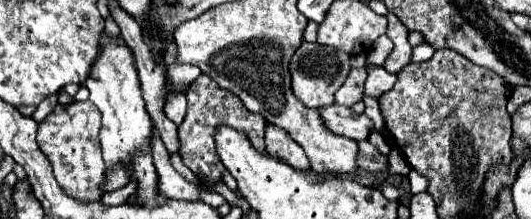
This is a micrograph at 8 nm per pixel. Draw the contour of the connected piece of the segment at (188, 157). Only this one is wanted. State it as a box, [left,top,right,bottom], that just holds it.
[179,74,265,184]

